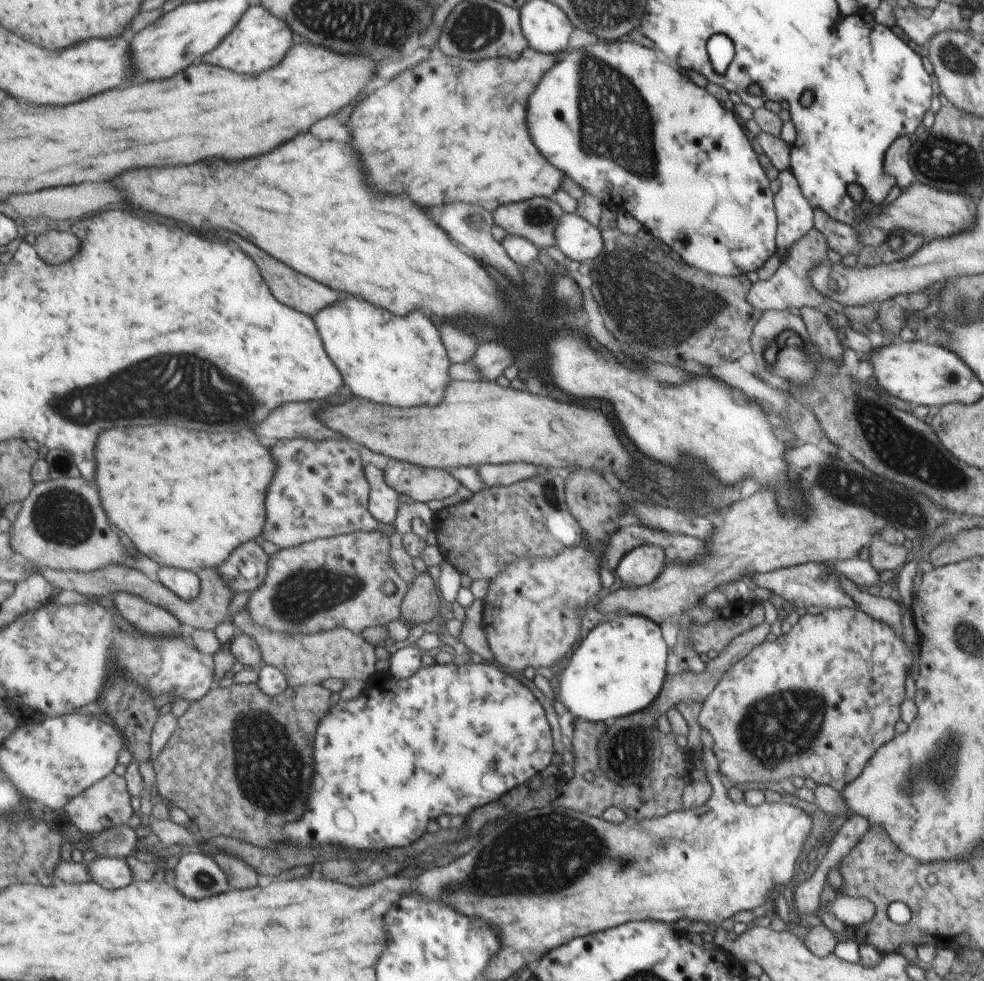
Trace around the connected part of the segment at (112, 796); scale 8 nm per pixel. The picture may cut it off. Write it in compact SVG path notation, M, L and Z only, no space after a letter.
M111 772L99 782L92 784L88 790L81 792L65 804L64 813L69 816L70 821L81 832L103 832L121 825L127 825L127 822L133 817L133 806L131 806L132 794L128 789L128 782L124 776L118 776Z

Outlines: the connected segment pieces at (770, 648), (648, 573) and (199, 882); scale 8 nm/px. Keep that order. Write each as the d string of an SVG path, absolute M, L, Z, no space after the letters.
M825 608L817 615L800 613L796 624L791 625L786 634L779 635L775 640L763 640L761 644L753 646L751 650L732 664L719 682L713 687L709 696L704 698L699 714L700 729L709 734L711 738L711 752L715 756L718 772L723 774L736 786L742 787L745 782L777 783L792 778L811 778L816 784L827 784L839 793L848 786L852 780L863 774L864 768L871 761L873 755L895 736L893 724L899 720L899 704L903 702L905 692L905 674L910 670L911 650L897 638L901 636L897 628L889 628L884 621L875 620L864 612L854 608Z
M655 546L632 548L613 568L613 576L627 586L637 588L652 583L663 570L663 552Z
M186 850L174 870L175 886L191 900L203 900L231 890L225 870L205 852Z

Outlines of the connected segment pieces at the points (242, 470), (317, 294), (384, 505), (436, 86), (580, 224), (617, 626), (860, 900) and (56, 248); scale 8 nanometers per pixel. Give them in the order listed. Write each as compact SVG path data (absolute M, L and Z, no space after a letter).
M155 424L155 426L131 426L131 428L113 428L113 430L109 430L109 432L103 432L101 434L101 440L99 440L101 444L97 446L97 462L99 462L99 470L97 470L97 482L96 484L99 490L99 498L100 498L100 506L105 510L105 514L110 516L110 521L117 530L123 534L126 539L131 542L143 555L155 560L158 564L161 564L165 567L177 567L181 569L187 569L190 571L200 571L201 568L218 568L222 563L225 562L233 552L237 551L237 548L243 546L249 542L249 540L257 540L259 536L262 536L262 532L265 528L265 522L267 522L267 508L265 508L265 500L267 500L267 488L269 488L269 484L271 484L271 480L273 480L273 476L276 475L275 470L277 470L277 462L275 462L275 458L273 458L273 454L271 454L271 450L267 448L267 446L263 446L253 434L229 434L229 432L207 432L207 430L187 430L187 428L177 428L175 424Z
M233 234L233 236L235 236L235 242L243 248L243 252L249 252L249 256L253 256L253 260L257 260L257 264L261 264L261 272L265 272L265 280L269 280L269 288L273 288L273 296L277 296L277 300L281 300L283 304L309 316L317 316L317 312L321 312L321 310L325 310L325 308L329 308L329 306L333 306L345 298L345 292L339 292L339 290L331 288L331 286L323 284L313 277L299 273L287 264L279 262L277 258L269 256L267 252L263 252L253 242L249 242L237 234Z
M370 463L365 466L365 476L363 476L369 487L367 510L371 518L381 525L393 524L399 502L397 491L385 484L383 474L383 470Z
M527 47L517 60L487 58L487 60L481 59L479 62L467 62L467 60L453 58L453 90L451 90L451 57L438 54L437 58L439 58L437 62L435 62L435 58L425 60L425 62L417 64L415 68L401 72L399 76L395 76L389 83L378 86L379 90L375 90L365 100L361 100L359 108L349 116L351 118L351 128L353 128L351 132L355 134L355 150L361 152L361 156L365 158L365 164L367 164L369 172L371 172L371 176L373 176L371 180L379 188L383 188L385 192L391 192L391 194L405 192L405 196L419 198L421 204L425 204L425 206L437 206L437 210L439 211L441 208L445 208L447 204L451 204L451 202L463 202L463 204L479 206L481 210L492 213L496 208L504 207L505 204L532 199L533 196L549 198L558 189L563 173L560 169L555 168L555 166L551 166L549 161L545 160L539 154L539 150L533 146L533 142L531 142L531 138L527 134L527 128L525 128L525 116L527 116L525 104L527 104L529 94L535 90L540 79L543 78L553 64L556 64L558 56L535 52L532 48Z
M563 213L553 234L555 246L563 252L571 265L590 263L603 250L598 228L575 213Z
M618 613L611 620L593 627L577 645L577 652L564 666L550 675L554 693L557 694L556 706L563 710L563 716L571 714L577 720L585 722L607 722L633 712L643 711L660 694L661 684L664 684L665 654L667 646L661 638L659 626L648 617L633 614Z
M841 891L827 902L827 912L845 928L863 928L875 914L874 904L861 896L849 897Z
M50 230L32 238L36 250L47 264L69 262L83 248L81 237L73 230Z

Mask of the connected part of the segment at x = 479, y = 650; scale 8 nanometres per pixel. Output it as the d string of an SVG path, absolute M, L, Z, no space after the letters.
M473 598L471 604L464 608L465 618L459 624L459 639L468 648L470 655L474 658L479 656L490 660L491 652L487 650L485 636L480 627L482 604L479 599Z

